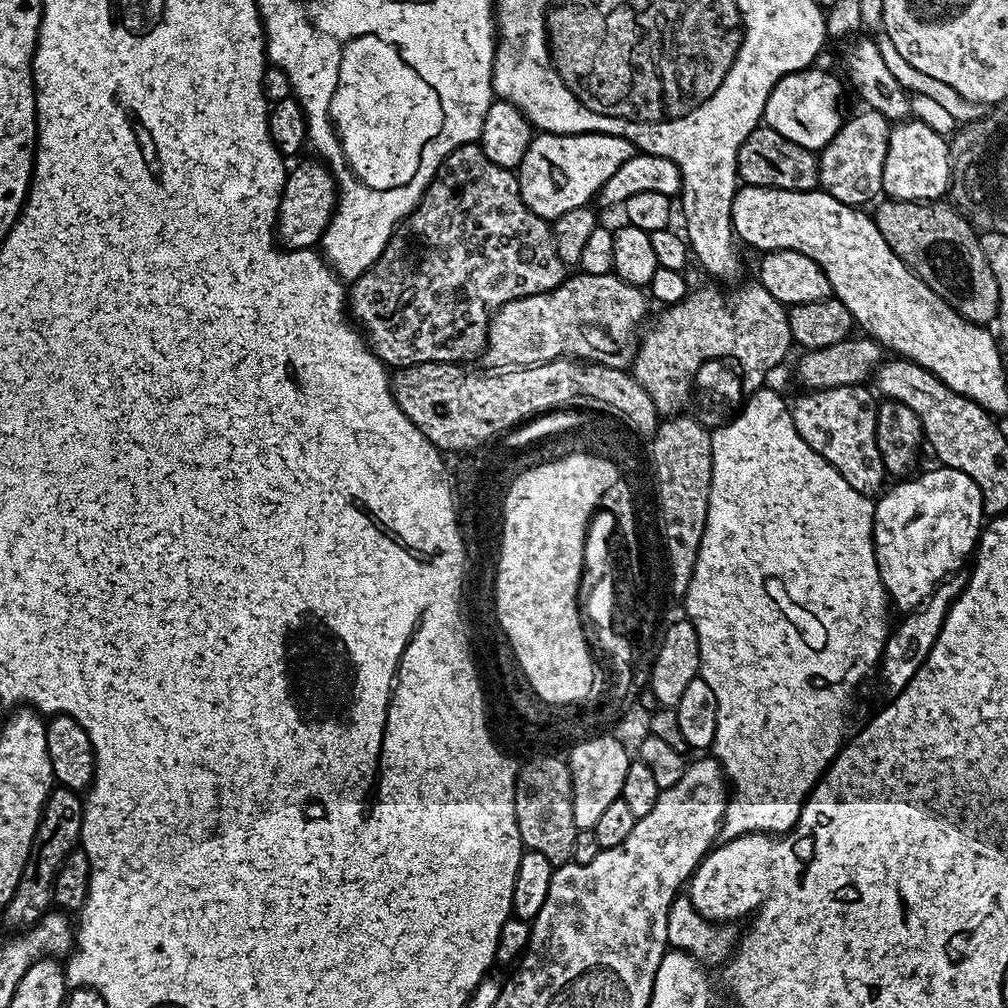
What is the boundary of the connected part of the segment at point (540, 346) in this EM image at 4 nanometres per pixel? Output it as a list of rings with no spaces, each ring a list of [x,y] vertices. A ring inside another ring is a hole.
[[[615,274],[575,275],[569,275],[554,290],[511,300],[496,311],[488,323],[488,342],[482,353],[485,365],[496,370],[529,368],[564,357],[631,369],[649,297]]]

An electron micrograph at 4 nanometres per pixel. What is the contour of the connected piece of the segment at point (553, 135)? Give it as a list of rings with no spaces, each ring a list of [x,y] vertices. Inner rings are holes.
[[[540,132],[533,135],[530,146],[526,150],[526,158],[522,158],[518,169],[518,183],[520,186],[520,197],[534,214],[538,214],[549,222],[557,220],[566,210],[583,208],[589,203],[588,200],[599,193],[600,187],[634,154],[634,149],[629,140],[622,136],[611,136],[601,132],[579,132],[573,136],[560,136],[556,132]]]

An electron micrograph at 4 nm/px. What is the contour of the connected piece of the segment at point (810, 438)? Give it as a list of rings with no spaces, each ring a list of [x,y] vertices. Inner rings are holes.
[[[855,384],[821,392],[808,390],[800,394],[804,396],[797,398],[791,410],[800,437],[815,452],[822,454],[822,458],[826,458],[826,462],[830,462],[854,490],[871,497],[872,492],[879,493],[885,487],[886,473],[875,438],[878,404],[876,400],[872,401],[873,393],[866,389],[864,384]]]

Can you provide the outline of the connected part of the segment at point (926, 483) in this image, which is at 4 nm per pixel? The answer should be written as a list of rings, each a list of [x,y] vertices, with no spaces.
[[[944,465],[935,466],[929,472],[921,471],[911,478],[901,479],[892,489],[875,501],[876,513],[872,523],[872,541],[876,547],[876,565],[882,578],[882,586],[888,591],[889,601],[907,614],[917,608],[932,595],[937,584],[943,584],[953,574],[961,571],[964,559],[973,555],[980,539],[982,525],[986,517],[982,511],[980,491],[962,470],[954,470]]]

